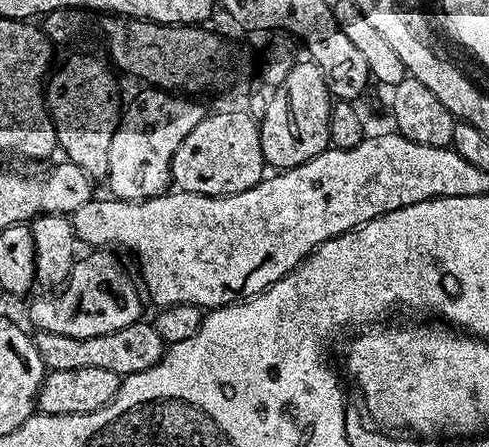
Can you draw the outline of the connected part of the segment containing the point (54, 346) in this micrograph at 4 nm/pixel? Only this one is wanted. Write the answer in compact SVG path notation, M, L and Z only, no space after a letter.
M152 322L131 324L114 334L98 334L94 338L66 338L66 334L37 331L34 339L48 372L86 370L86 366L94 366L97 370L114 370L114 374L123 378L142 370L150 370L164 357L166 351L164 339Z

